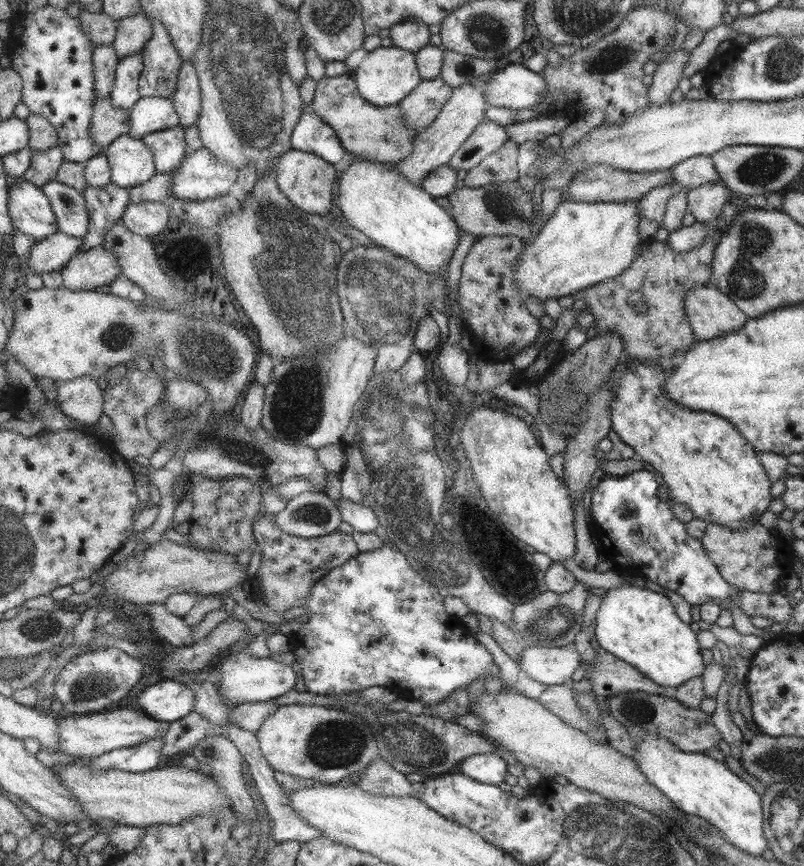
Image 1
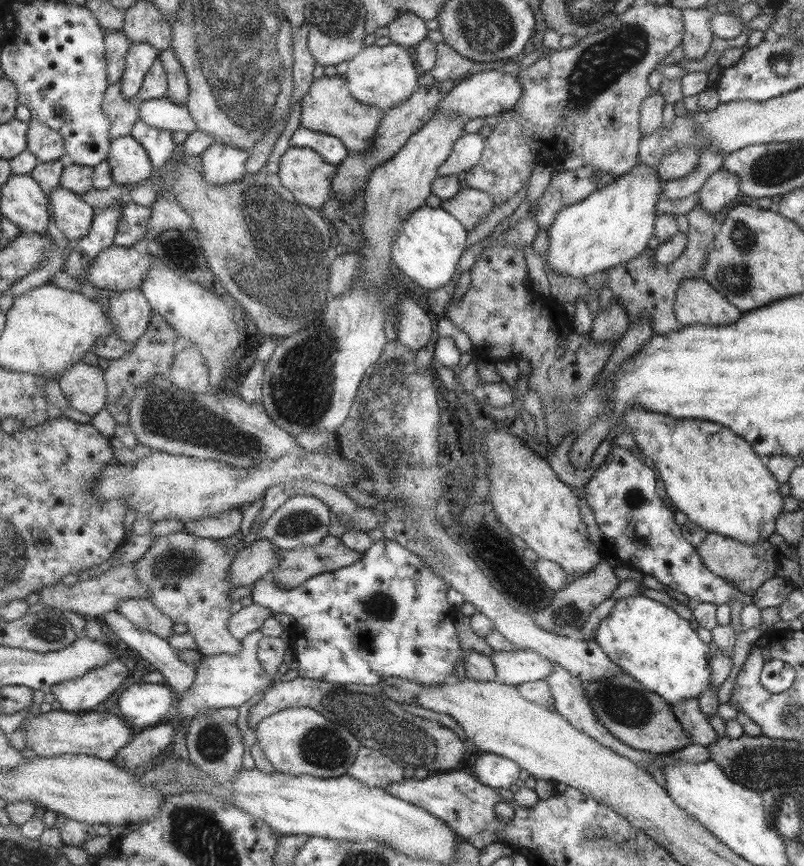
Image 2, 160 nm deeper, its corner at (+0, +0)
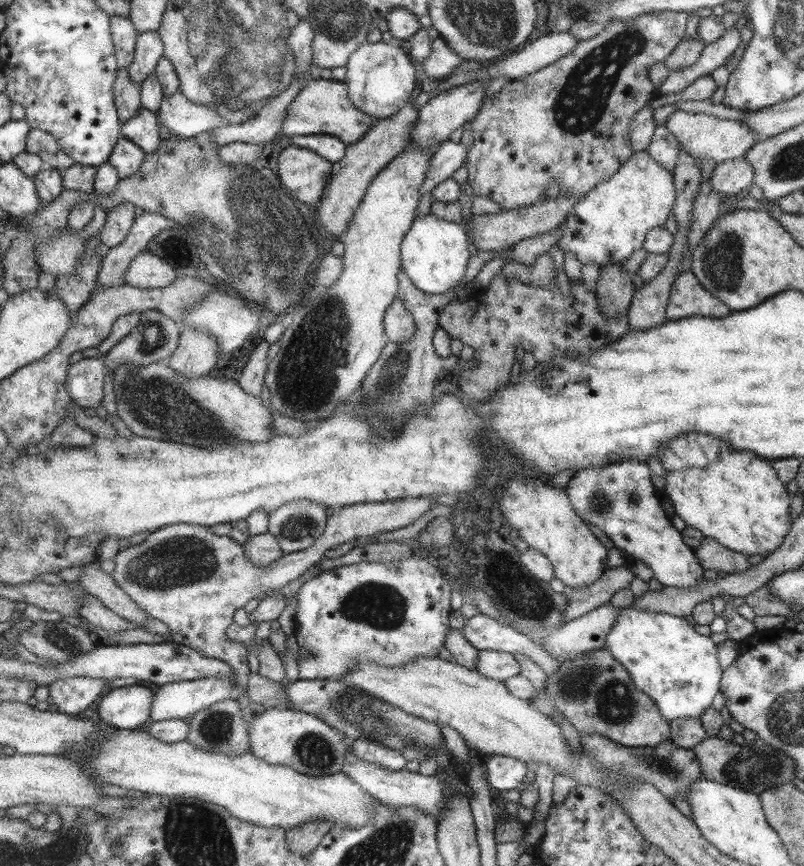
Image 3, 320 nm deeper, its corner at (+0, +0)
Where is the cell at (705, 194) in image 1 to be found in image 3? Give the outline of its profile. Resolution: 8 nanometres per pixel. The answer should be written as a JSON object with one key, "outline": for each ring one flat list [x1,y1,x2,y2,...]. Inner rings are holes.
{"outline":[[740,157,716,164,708,181,712,188,711,192,717,192,717,196,725,200,752,184,753,177,753,168,747,164,744,157]]}

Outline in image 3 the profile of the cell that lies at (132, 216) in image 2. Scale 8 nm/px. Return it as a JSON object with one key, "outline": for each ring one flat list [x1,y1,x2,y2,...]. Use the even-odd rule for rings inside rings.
{"outline":[[123,203,115,206,108,213,105,226,99,234,102,246,105,249,119,246,129,236,133,223,140,213,133,203]]}

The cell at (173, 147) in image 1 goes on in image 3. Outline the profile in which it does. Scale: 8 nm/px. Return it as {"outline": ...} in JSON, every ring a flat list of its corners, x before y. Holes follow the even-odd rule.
{"outline":[[145,108,127,122,122,123,122,135,137,144,147,155,159,150,161,136,159,136,158,114]]}

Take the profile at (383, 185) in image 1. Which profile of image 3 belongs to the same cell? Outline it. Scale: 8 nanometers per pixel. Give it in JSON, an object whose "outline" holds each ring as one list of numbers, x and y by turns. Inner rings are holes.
{"outline":[[429,214,417,216,401,239,401,269,425,294,443,294,459,285,469,260,467,236,460,223,447,222]]}

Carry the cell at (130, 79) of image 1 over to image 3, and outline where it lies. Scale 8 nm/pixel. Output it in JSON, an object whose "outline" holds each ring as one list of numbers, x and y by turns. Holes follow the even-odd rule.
{"outline":[[157,31,140,33,135,60,128,68,130,77,135,82,144,83,150,74,156,72,159,61,164,57,165,49,162,36]]}

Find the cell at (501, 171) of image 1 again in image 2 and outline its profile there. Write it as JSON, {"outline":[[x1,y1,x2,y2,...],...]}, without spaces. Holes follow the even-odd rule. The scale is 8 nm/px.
{"outline":[[639,2,636,6,627,9,625,13,620,14,615,19,615,22,612,22,612,25,609,28,578,39,577,43,570,48,553,49,547,52,546,55,538,58,538,60,535,60,530,66,519,69,515,75,522,90,521,96,518,101,515,101,515,104,509,110,503,111,500,114,499,120,493,125,491,134,485,136,485,148,483,148,479,162,477,162,475,166,471,166,466,172,466,178,464,181,466,182,467,187,487,193,487,195,493,199,495,205,503,204,509,196,517,194,517,192,523,188,523,184,527,182,529,174,533,172,533,164,535,164,537,160,539,160,539,163,541,162,553,166,566,158,567,154,578,156,583,161,584,166,591,166,597,169,601,168,601,171,607,171,607,173,613,175,613,177,619,177,626,174,627,171,630,171,636,165,636,162,638,161,638,150,641,148,641,135,639,135,638,128,638,110,640,109,643,99,647,98,651,91,648,83,648,76,651,74,651,71,656,68,656,65,662,58,665,58,675,46,679,46,679,43,682,42,684,32,685,26,682,22,681,10,670,7,669,4,656,5,653,3,648,4]]}

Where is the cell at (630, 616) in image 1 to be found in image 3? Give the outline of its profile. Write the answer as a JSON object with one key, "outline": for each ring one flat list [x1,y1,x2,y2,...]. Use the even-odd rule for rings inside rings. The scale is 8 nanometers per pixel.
{"outline":[[629,605,617,616,604,647,669,723,676,718,698,718,720,692,719,678,723,672,718,662,718,645,709,636,697,634,677,615,637,611]]}

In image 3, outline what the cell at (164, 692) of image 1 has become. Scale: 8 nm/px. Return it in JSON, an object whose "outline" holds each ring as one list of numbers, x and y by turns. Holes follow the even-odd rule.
{"outline":[[145,686,116,688,102,697,98,707,100,720,116,729,148,726,155,694]]}

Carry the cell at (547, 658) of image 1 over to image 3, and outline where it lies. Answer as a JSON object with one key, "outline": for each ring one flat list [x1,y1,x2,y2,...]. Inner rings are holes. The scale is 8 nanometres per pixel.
{"outline":[[479,650,475,670,483,677,503,682,511,676,519,675,519,664,510,653]]}

